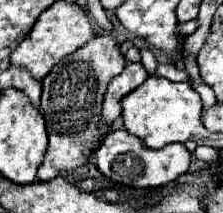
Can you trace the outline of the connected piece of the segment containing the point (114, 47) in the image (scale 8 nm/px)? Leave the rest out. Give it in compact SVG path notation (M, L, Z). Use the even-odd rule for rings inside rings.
M99 35L79 47L73 55L67 55L43 79L39 111L43 113L47 123L49 147L37 171L37 177L41 181L55 179L63 167L77 169L89 161L89 155L95 151L93 143L97 143L97 127L101 125L101 105L105 89L109 81L125 69L125 65L127 61L121 55L115 37Z

